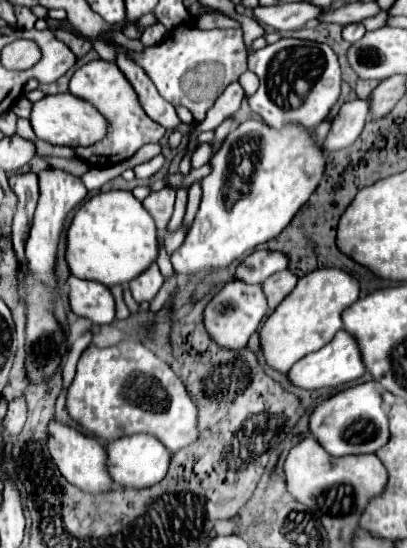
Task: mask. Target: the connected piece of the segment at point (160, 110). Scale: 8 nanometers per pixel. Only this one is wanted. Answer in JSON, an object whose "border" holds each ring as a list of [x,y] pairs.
{"border":[[[118,48],[116,50],[116,62],[120,66],[120,70],[124,72],[124,76],[132,82],[138,98],[140,98],[140,104],[144,108],[144,112],[154,120],[158,122],[160,126],[164,126],[166,130],[174,130],[180,126],[180,118],[176,116],[176,110],[170,102],[166,102],[158,90],[154,88],[152,80],[148,78],[148,74],[132,60],[128,58],[128,50],[126,48]]]}

